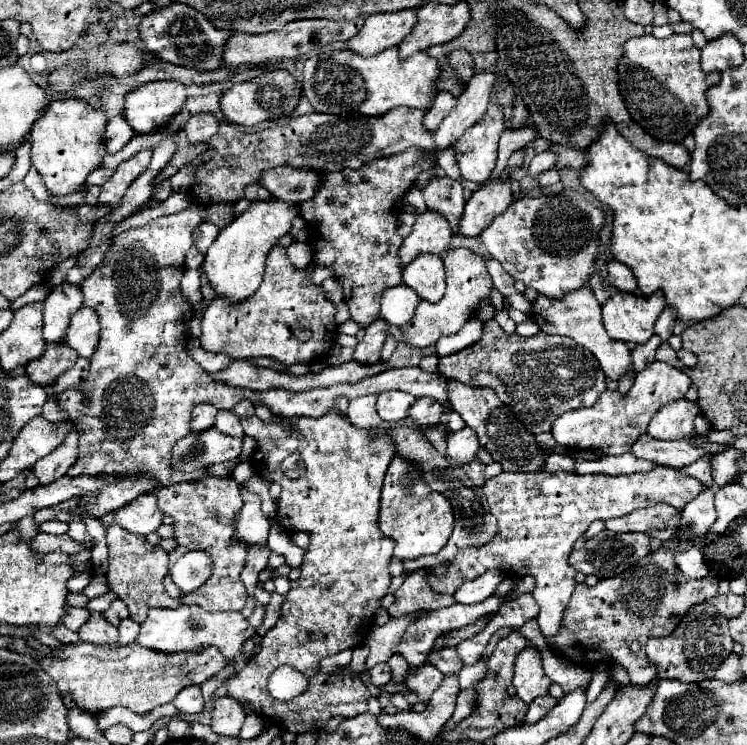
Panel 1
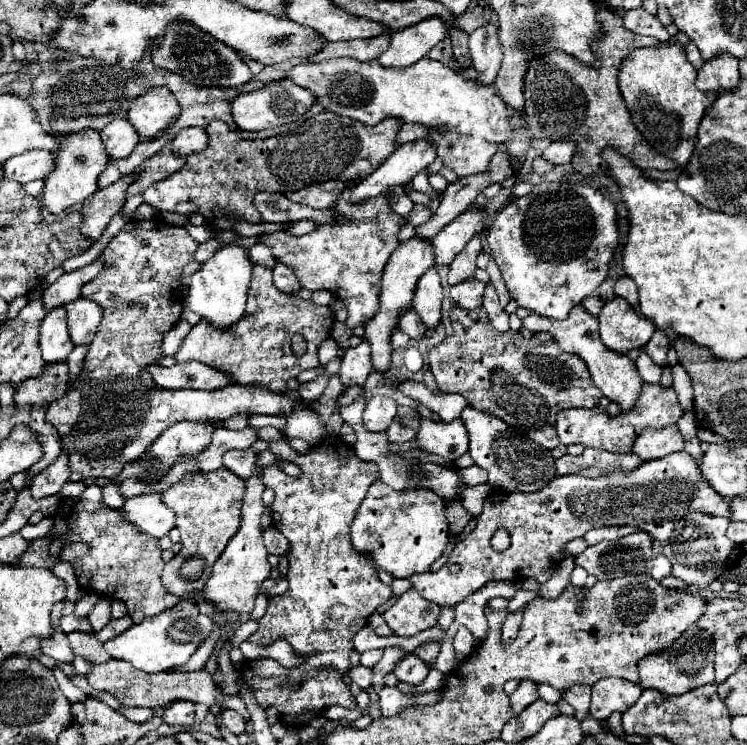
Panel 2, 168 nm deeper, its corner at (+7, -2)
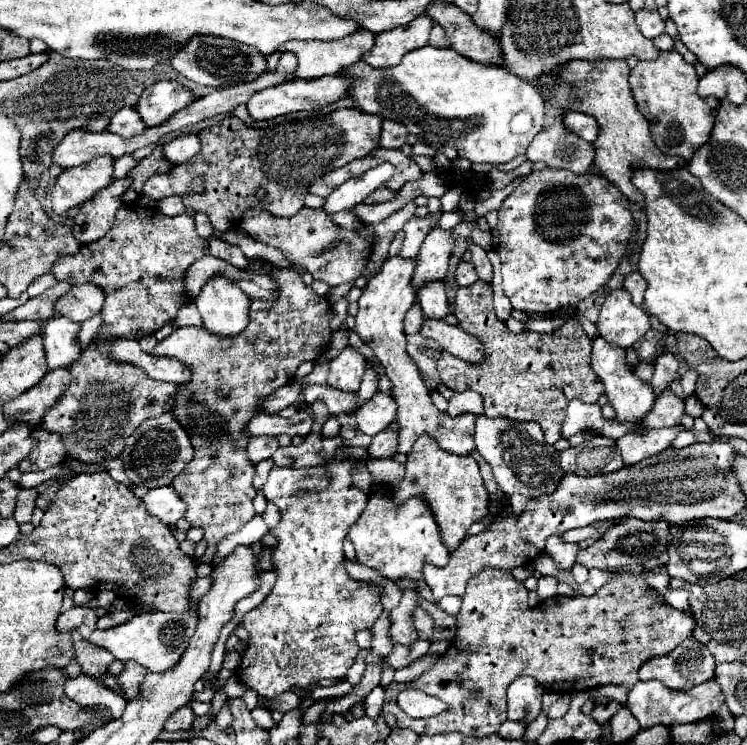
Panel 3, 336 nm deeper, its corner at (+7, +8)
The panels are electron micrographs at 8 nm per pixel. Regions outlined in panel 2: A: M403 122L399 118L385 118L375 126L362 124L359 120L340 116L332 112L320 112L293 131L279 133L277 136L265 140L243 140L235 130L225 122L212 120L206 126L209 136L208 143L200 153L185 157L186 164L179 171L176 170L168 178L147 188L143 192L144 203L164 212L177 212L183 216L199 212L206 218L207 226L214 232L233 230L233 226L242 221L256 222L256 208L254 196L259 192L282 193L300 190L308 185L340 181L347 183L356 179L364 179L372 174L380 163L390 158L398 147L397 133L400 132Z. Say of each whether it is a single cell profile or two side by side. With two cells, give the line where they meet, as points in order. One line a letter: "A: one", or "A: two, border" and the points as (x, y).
A: one

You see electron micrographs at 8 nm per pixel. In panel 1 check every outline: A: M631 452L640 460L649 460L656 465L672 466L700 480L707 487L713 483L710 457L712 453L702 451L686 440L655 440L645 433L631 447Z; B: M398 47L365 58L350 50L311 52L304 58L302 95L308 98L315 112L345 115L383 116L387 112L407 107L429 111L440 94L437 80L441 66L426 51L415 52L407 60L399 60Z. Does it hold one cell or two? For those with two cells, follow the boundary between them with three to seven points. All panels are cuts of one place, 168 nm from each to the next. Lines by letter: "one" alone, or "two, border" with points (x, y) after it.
A: two, border (709, 459), (701, 456), (688, 463), (682, 469)
B: one

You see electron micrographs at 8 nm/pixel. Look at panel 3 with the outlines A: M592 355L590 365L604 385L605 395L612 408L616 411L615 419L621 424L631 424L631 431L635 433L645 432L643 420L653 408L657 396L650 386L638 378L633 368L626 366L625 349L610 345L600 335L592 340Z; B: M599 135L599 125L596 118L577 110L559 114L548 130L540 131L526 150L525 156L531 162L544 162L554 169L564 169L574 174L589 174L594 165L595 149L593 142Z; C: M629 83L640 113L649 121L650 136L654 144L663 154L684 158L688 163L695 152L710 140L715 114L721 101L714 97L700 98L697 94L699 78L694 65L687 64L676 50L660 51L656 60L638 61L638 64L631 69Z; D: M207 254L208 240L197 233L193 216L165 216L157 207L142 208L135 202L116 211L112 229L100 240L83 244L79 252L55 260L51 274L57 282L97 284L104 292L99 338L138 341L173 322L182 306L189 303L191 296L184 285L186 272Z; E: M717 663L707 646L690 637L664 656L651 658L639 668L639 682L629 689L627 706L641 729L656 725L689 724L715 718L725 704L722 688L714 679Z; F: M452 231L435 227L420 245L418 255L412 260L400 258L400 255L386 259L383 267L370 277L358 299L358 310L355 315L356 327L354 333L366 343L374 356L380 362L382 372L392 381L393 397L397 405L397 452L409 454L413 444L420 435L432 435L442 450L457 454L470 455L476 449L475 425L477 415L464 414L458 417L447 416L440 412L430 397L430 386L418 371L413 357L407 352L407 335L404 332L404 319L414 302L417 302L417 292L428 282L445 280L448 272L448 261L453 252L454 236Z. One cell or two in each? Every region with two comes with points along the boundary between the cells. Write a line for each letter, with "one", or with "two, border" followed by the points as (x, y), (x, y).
A: one
B: two, border (562, 114), (562, 121), (570, 130), (580, 138), (592, 143)
C: one
D: one
E: two, border (712, 679), (708, 679), (687, 690), (669, 689), (657, 679), (639, 681)
F: two, border (414, 259), (411, 286), (416, 293)

